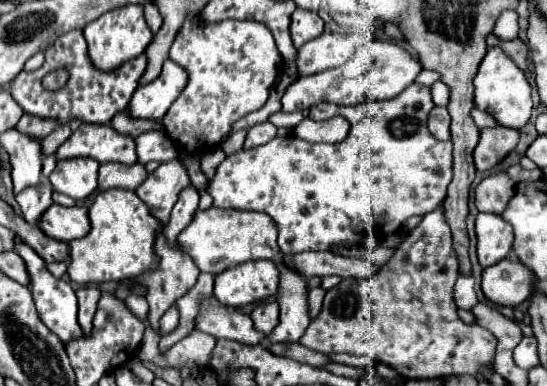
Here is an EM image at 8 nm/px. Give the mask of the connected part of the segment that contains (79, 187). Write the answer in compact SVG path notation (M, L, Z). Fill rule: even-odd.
M67 158L57 162L57 168L51 172L49 182L53 190L75 200L83 200L97 190L97 170L99 162L93 158Z

